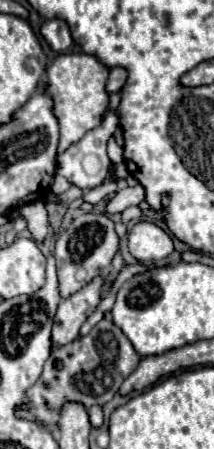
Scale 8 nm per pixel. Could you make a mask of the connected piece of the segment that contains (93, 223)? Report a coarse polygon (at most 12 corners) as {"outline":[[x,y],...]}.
{"outline":[[90,212],[58,236],[62,298],[110,270],[114,222]]}

